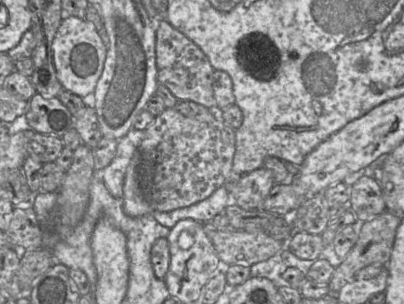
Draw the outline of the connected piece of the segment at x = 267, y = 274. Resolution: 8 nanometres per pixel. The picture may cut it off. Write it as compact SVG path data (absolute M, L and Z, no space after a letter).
M284 242L283 247L274 256L251 265L250 273L252 277L263 277L276 284L280 275L287 268L298 268L302 273L306 274L313 262L312 260L300 259L295 256L288 249L287 242Z

